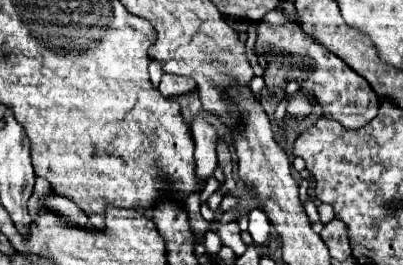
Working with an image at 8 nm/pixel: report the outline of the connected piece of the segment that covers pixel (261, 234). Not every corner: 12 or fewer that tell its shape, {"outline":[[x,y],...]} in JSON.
{"outline":[[254,208],[248,212],[254,244],[270,240],[268,216]]}

